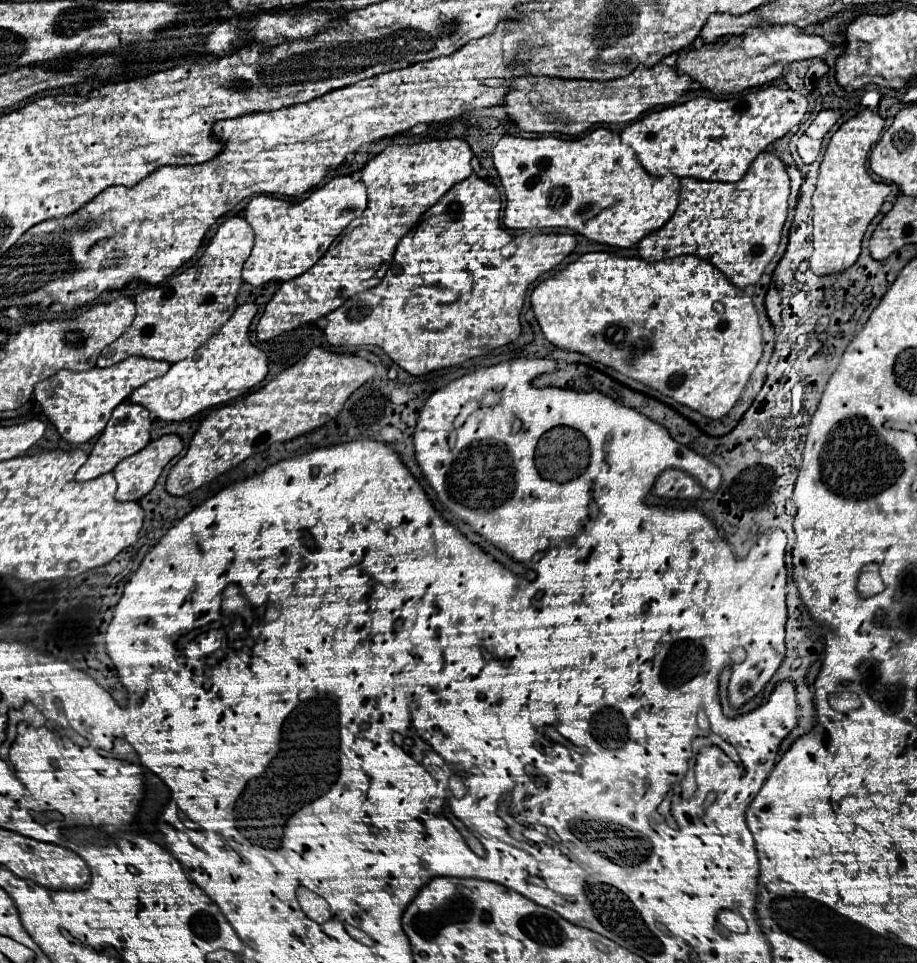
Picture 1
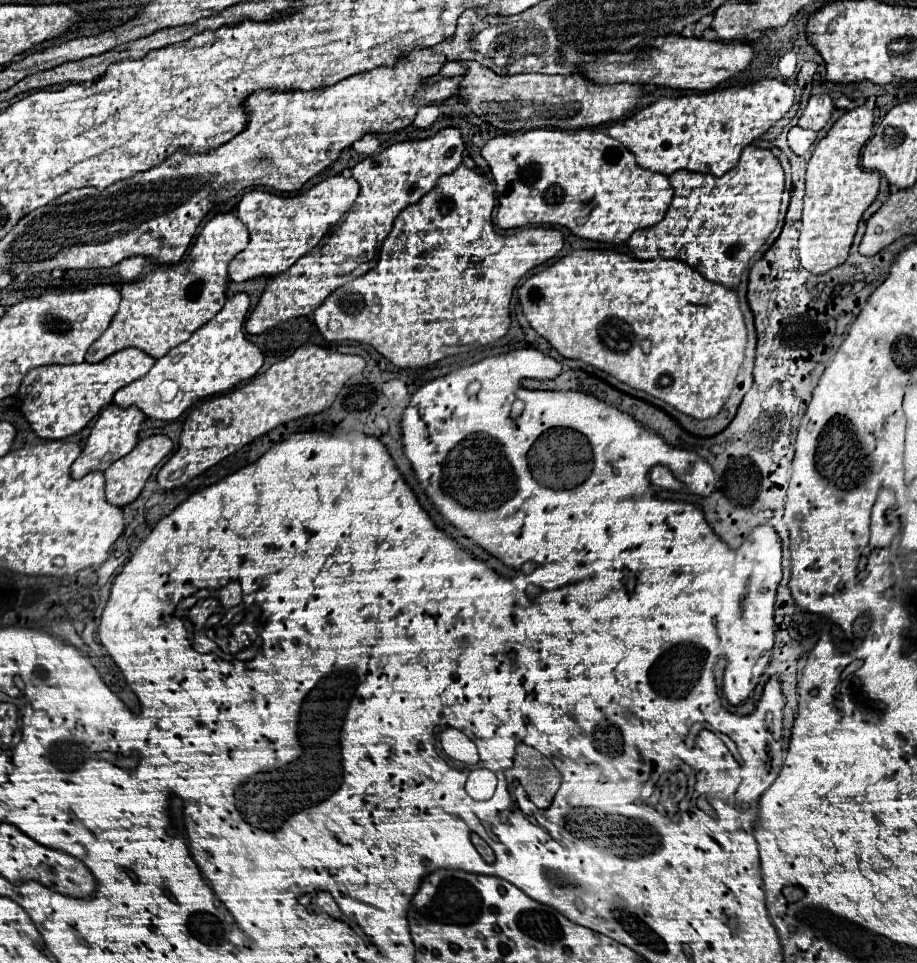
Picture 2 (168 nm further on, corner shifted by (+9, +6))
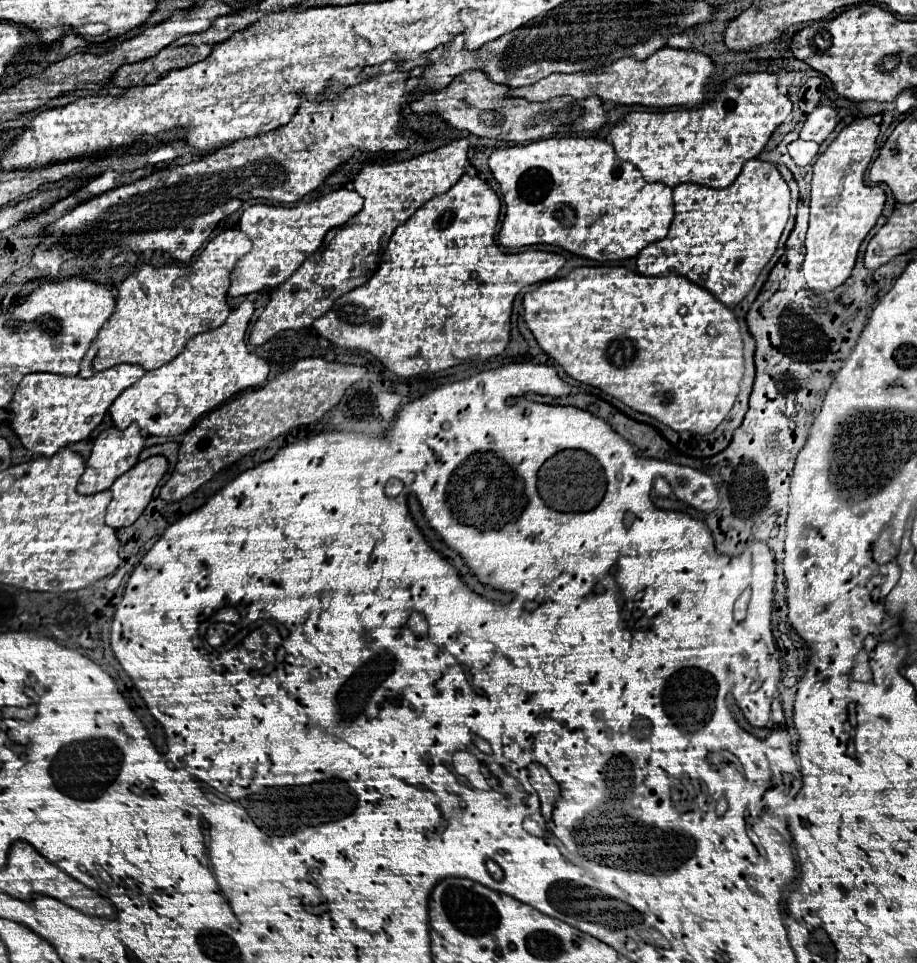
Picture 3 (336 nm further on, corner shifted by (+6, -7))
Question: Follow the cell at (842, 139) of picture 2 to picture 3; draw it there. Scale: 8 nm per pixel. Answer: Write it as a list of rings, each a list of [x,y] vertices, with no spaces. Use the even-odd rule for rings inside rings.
[[[858,118],[846,126],[814,162],[810,226],[806,234],[806,258],[802,264],[804,278],[812,292],[830,292],[852,274],[858,248],[882,214],[886,202],[884,190],[880,186],[870,186],[864,180],[876,150],[878,134],[880,128],[872,118]]]

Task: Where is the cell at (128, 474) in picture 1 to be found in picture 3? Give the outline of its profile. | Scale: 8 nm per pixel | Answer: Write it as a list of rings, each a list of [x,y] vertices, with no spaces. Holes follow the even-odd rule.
[[[150,456],[112,484],[112,502],[108,506],[106,524],[112,528],[124,528],[134,524],[148,502],[152,500],[152,492],[168,470],[168,460],[164,456]]]

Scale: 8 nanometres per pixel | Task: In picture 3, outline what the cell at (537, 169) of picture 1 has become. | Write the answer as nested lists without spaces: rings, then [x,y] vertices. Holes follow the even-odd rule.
[[[564,136],[536,140],[524,146],[498,148],[490,154],[488,164],[496,182],[500,184],[506,204],[506,214],[498,234],[498,242],[506,248],[556,244],[572,254],[598,262],[624,260],[636,256],[644,246],[662,240],[674,220],[672,188],[646,182],[636,166],[620,160],[614,154],[612,144],[600,138]]]

